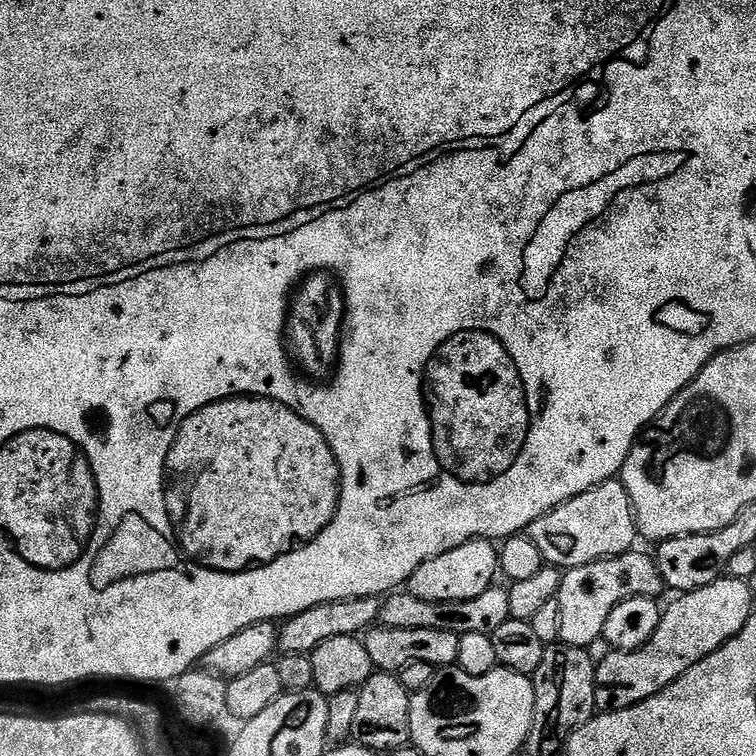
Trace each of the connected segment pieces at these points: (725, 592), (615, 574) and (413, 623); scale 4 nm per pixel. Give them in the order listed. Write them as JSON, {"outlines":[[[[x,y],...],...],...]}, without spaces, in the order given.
{"outlines":[[[[721,578],[710,586],[677,595],[675,599],[669,608],[663,609],[658,630],[654,630],[646,646],[633,652],[609,651],[608,657],[596,665],[596,707],[600,712],[629,708],[658,694],[686,674],[690,666],[702,662],[702,658],[714,654],[714,650],[734,638],[754,614],[754,598],[747,580]]],[[[639,550],[624,552],[620,556],[608,556],[604,560],[595,560],[586,566],[567,569],[560,578],[560,627],[559,643],[568,644],[571,648],[587,649],[590,642],[601,639],[606,626],[606,618],[610,618],[610,610],[618,606],[618,602],[626,602],[626,598],[639,596],[659,597],[666,585],[658,574],[655,559]]],[[[493,586],[486,590],[486,594],[478,594],[478,598],[466,602],[422,602],[407,590],[397,590],[383,597],[378,620],[383,627],[394,630],[447,630],[449,634],[471,638],[474,634],[491,634],[509,618],[508,588]]]]}

